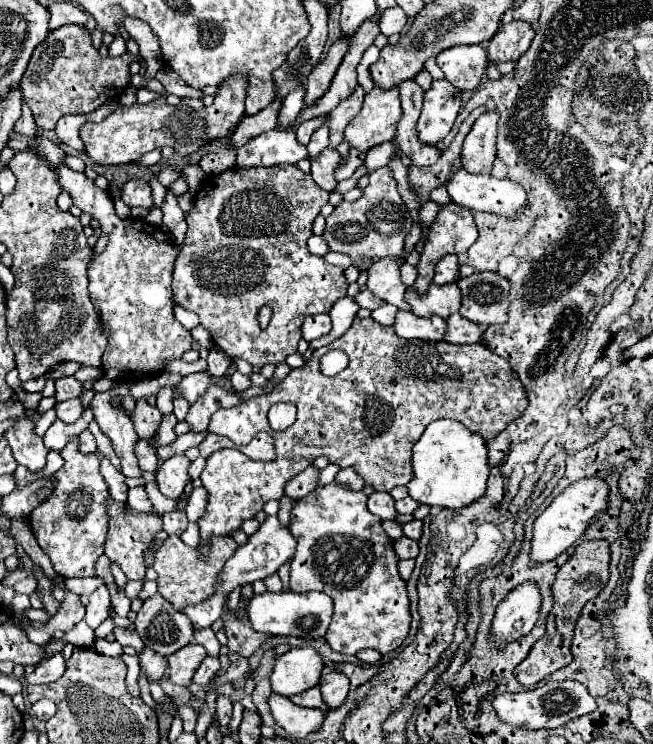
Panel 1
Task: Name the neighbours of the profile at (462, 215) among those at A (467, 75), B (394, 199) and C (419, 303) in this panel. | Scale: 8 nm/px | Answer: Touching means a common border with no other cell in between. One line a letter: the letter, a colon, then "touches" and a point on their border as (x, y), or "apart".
A: apart
B: apart
C: touches (424, 291)

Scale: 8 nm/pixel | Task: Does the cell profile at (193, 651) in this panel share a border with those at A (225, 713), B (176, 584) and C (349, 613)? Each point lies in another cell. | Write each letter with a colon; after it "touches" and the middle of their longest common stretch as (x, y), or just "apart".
A: apart
B: apart
C: apart

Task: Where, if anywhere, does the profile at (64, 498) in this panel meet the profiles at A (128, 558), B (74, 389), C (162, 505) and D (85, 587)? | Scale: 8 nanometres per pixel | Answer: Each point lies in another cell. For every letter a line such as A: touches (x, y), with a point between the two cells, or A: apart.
A: touches (107, 523)
B: apart
C: apart
D: touches (79, 577)

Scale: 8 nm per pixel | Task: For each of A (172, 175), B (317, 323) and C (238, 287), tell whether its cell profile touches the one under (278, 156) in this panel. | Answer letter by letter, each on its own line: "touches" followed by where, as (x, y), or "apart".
A: apart
B: apart
C: touches (265, 166)

